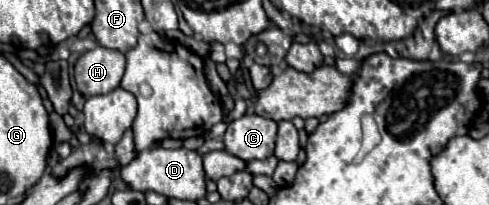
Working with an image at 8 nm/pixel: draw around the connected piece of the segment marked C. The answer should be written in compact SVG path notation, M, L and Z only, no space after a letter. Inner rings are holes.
M244 115L228 123L224 133L226 151L242 161L266 159L274 155L278 125L260 115Z

